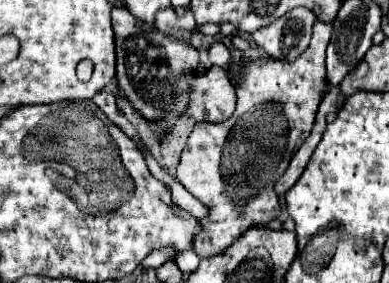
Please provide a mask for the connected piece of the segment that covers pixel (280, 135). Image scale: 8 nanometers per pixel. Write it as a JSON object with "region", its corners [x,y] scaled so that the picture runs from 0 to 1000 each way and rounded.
{"region":[[[815,74],[805,88],[805,124],[789,180],[763,201],[753,223],[702,216],[692,201],[671,201],[656,216],[635,216],[620,230],[594,230],[584,265],[604,293],[609,371],[589,420],[568,435],[506,435],[496,470],[465,541],[465,569],[455,590],[455,640],[501,689],[522,724],[537,731],[537,760],[517,774],[517,823],[501,845],[501,894],[512,908],[548,908],[573,894],[614,830],[620,816],[640,809],[640,795],[666,795],[707,774],[722,746],[712,717],[712,689],[702,675],[707,640],[733,611],[748,555],[794,484],[815,378],[841,329],[841,258],[835,258],[835,173],[846,159],[856,95],[846,81]]]}

